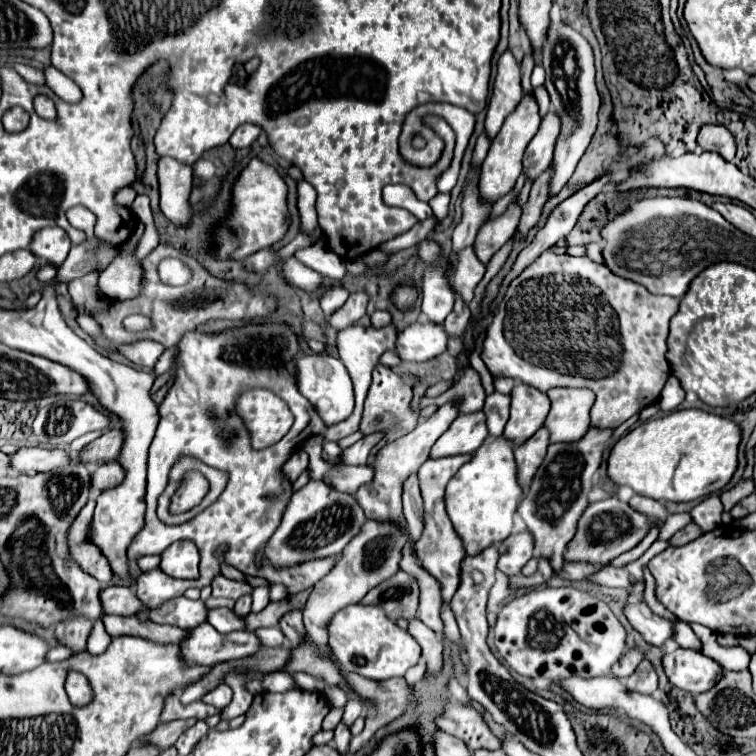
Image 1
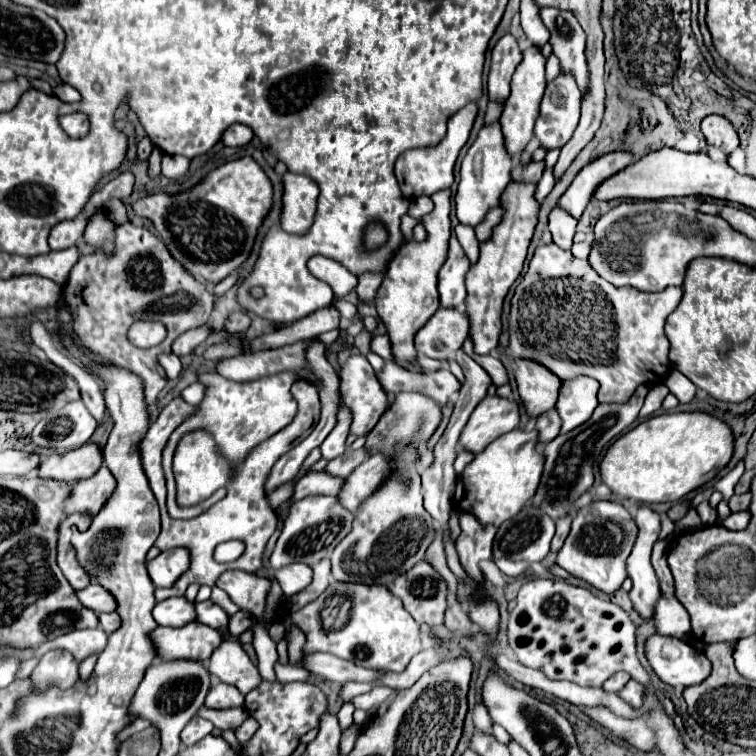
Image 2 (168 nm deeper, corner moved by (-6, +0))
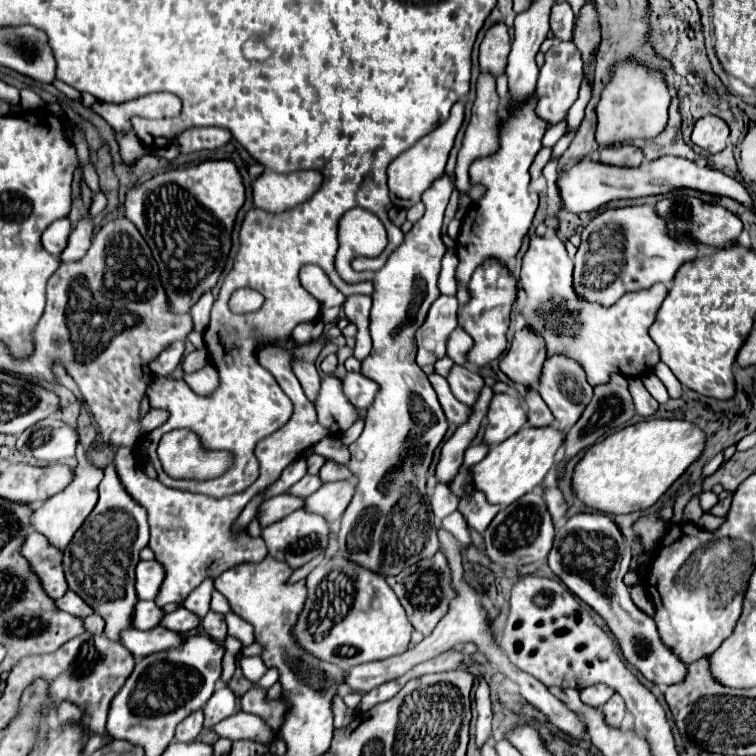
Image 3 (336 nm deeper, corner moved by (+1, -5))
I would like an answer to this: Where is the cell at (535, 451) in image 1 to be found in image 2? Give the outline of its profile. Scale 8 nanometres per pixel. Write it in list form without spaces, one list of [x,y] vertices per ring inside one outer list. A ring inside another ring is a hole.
[[[555,408],[539,414],[535,418],[535,422],[537,422],[535,428],[539,430],[539,436],[541,436],[541,444],[547,444],[549,440],[553,440],[559,434],[559,430],[561,430],[561,418],[559,418]]]

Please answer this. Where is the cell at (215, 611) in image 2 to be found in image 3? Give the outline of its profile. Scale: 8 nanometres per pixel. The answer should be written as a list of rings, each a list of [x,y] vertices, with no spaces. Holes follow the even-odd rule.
[[[180,607],[172,613],[166,613],[166,617],[162,619],[162,625],[172,631],[178,631],[178,633],[188,633],[188,631],[198,629],[202,625],[202,619],[194,613],[190,613],[186,607]]]

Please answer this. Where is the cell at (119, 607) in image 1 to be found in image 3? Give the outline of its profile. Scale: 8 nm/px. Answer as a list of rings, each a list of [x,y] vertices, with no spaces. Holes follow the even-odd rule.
[[[68,591],[64,597],[56,599],[56,607],[70,613],[70,615],[76,615],[76,617],[88,617],[92,615],[92,607],[88,607],[88,603],[84,603],[84,599],[80,599],[80,595]]]

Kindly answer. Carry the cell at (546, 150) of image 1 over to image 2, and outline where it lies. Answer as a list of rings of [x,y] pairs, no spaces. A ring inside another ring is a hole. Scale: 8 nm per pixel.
[[[559,72],[555,80],[547,82],[541,114],[535,122],[535,138],[539,140],[539,146],[553,150],[567,144],[577,128],[579,112],[581,90],[571,72]]]

